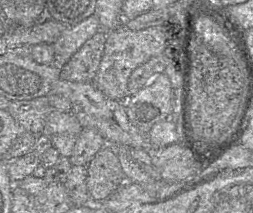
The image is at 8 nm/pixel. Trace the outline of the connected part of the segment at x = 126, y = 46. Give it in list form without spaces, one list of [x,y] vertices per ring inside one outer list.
[[[123,25],[108,31],[104,53],[93,84],[107,97],[124,101],[128,95],[128,81],[133,70],[152,57],[164,53],[169,43],[167,26],[151,26],[142,30],[131,30]]]

